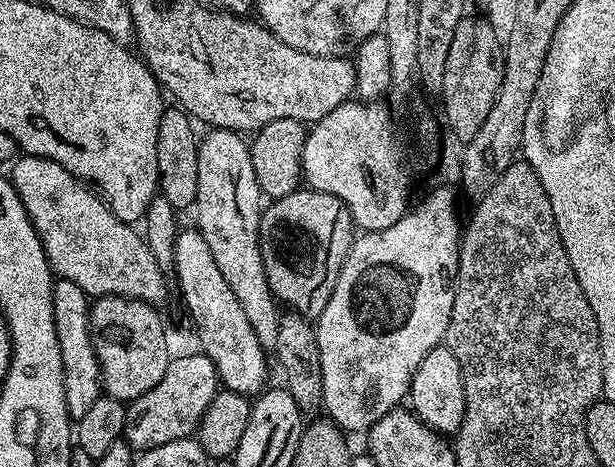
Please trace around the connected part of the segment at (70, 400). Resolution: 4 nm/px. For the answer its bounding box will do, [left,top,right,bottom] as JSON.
[53,278,103,420]

